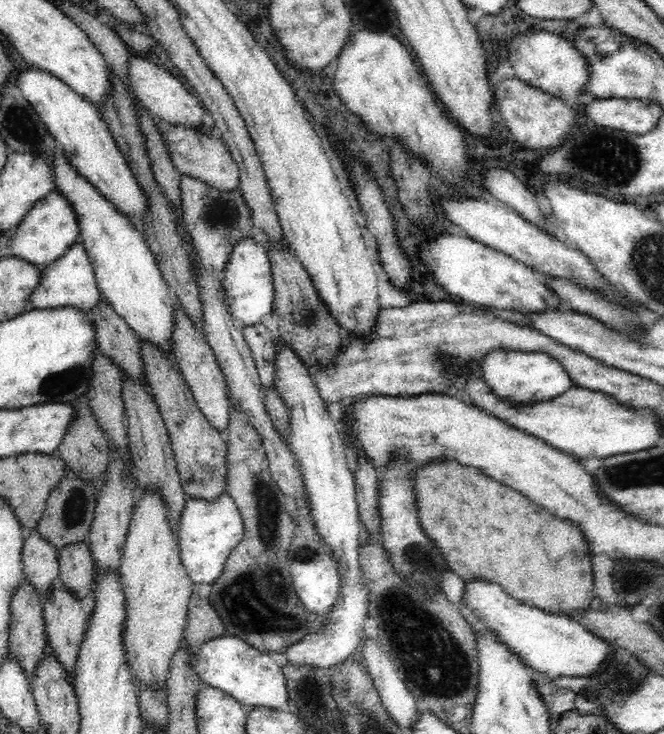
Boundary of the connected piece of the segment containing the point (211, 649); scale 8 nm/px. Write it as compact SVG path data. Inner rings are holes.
M225 633L206 639L198 647L195 656L193 669L198 673L202 685L223 690L247 708L268 706L280 710L287 701L287 677L283 668L274 662L270 652L256 650L239 635Z

